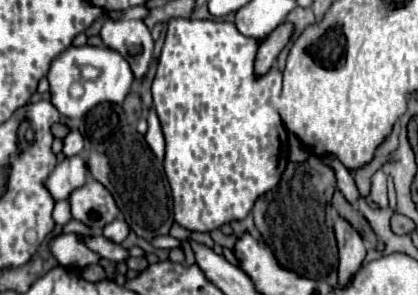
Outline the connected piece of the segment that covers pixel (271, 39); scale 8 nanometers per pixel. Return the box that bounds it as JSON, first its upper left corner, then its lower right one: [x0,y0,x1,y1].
[255,20,295,76]

